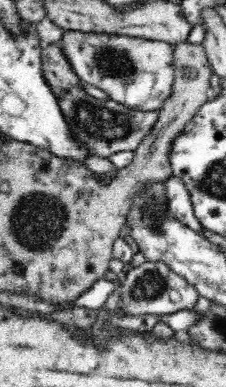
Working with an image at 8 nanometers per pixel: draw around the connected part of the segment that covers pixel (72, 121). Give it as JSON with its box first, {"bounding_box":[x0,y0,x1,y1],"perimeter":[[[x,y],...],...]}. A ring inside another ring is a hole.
{"bounding_box":[54,82,157,158],"perimeter":[[[80,82],[69,88],[54,90],[57,107],[67,123],[69,136],[73,137],[75,145],[86,152],[87,157],[97,156],[108,158],[120,151],[135,151],[145,134],[151,130],[157,120],[157,111],[141,112],[115,102],[109,98],[101,100],[87,95]]]}

